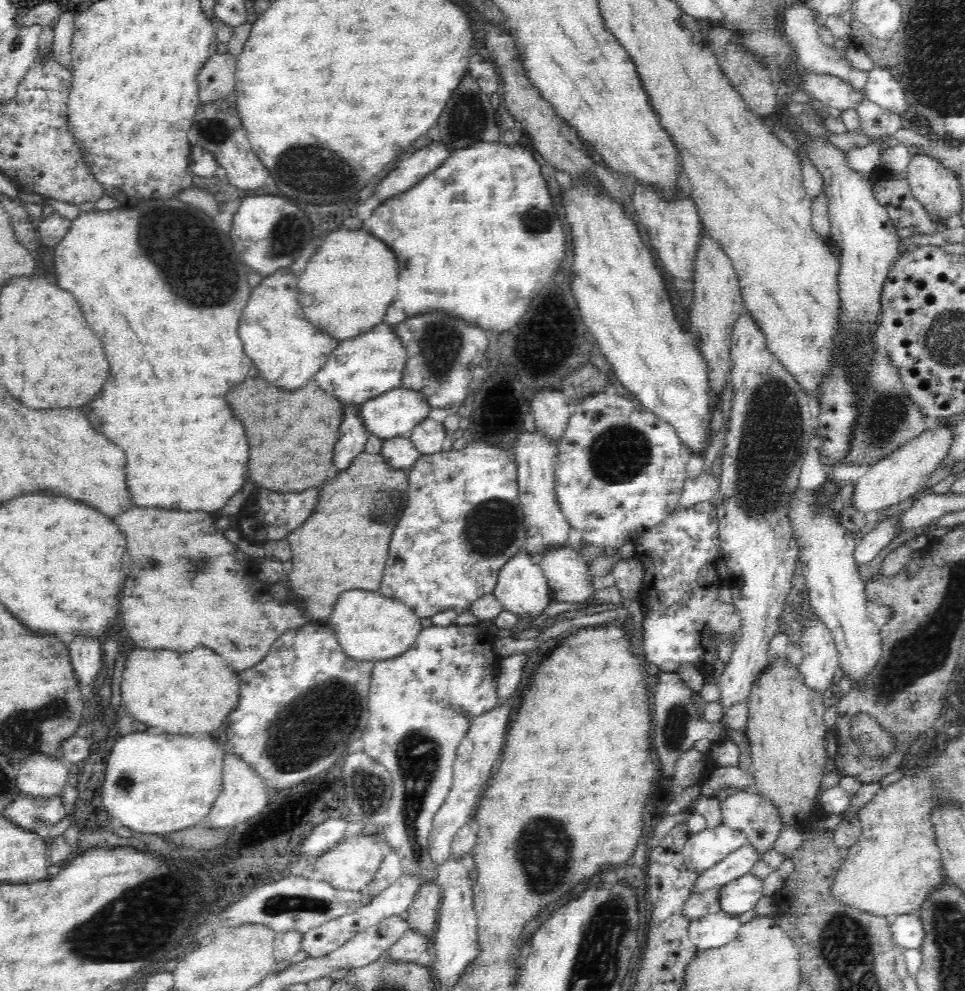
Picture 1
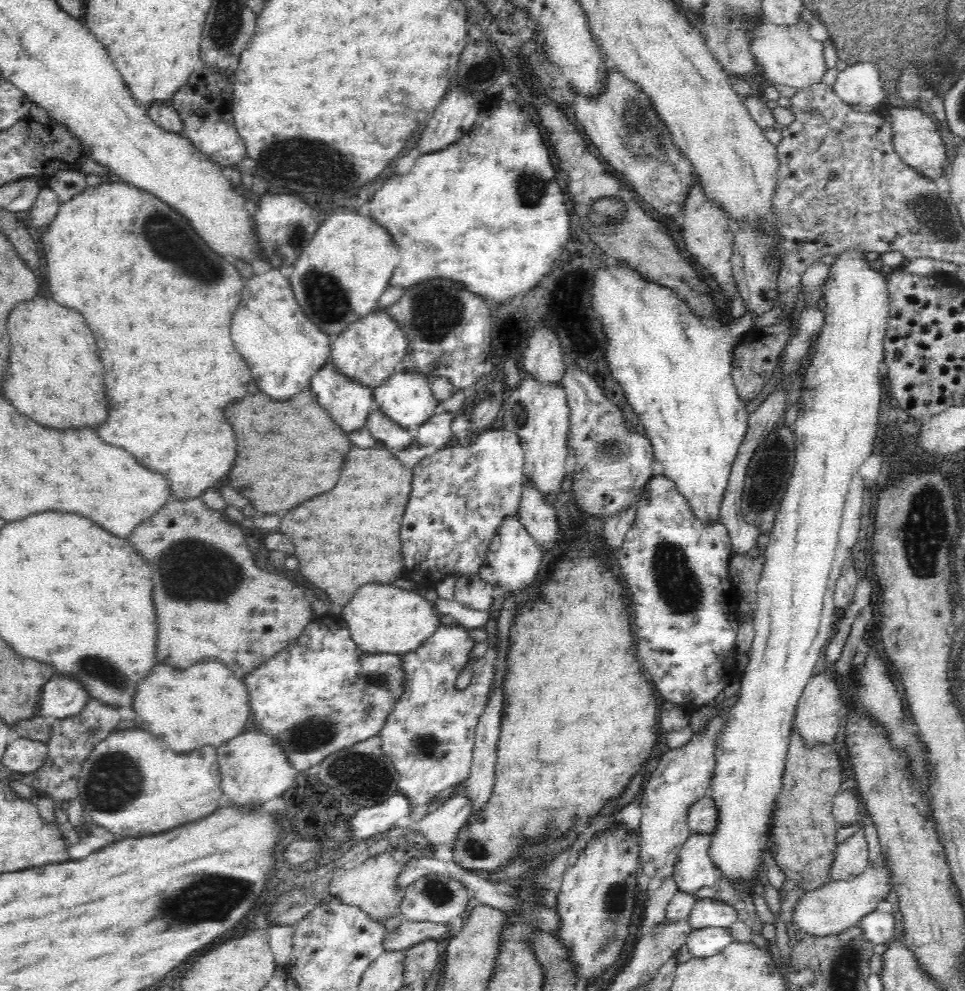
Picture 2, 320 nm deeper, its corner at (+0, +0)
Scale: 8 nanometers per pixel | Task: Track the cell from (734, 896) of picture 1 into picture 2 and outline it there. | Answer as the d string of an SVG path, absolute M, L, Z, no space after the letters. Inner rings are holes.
M704 897L696 901L688 920L693 930L709 927L730 929L738 918L736 909L731 904Z

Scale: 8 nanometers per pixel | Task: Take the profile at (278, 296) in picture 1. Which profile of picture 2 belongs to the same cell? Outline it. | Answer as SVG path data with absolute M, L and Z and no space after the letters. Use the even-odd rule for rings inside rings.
M273 268L265 274L253 274L245 282L242 302L232 318L230 334L236 350L252 370L252 378L262 392L274 400L286 400L308 390L312 376L329 362L329 334L322 332L306 316L296 301L286 270Z

